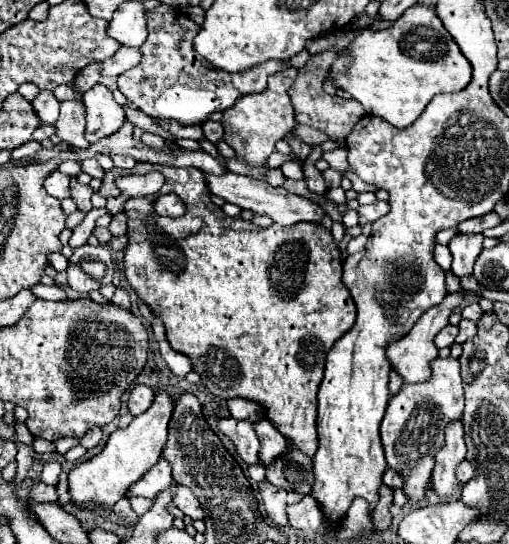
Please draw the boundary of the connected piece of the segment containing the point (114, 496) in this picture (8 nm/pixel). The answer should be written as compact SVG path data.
M163 387L155 389L153 405L145 413L135 417L129 423L129 427L115 429L109 435L109 441L99 455L95 455L93 459L89 459L85 463L75 465L75 469L69 473L71 501L75 501L75 503L97 501L103 507L111 509L125 495L125 491L135 481L139 481L161 457L163 447L167 443L167 425L169 425L171 415L173 415L171 395Z

